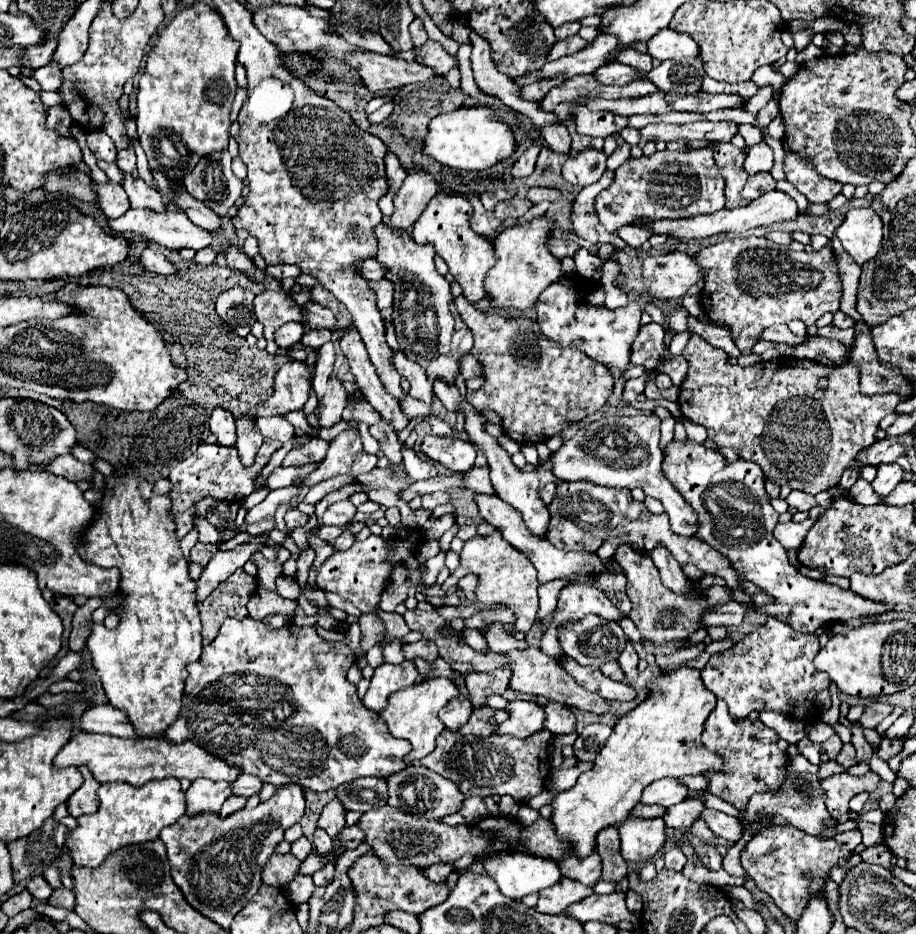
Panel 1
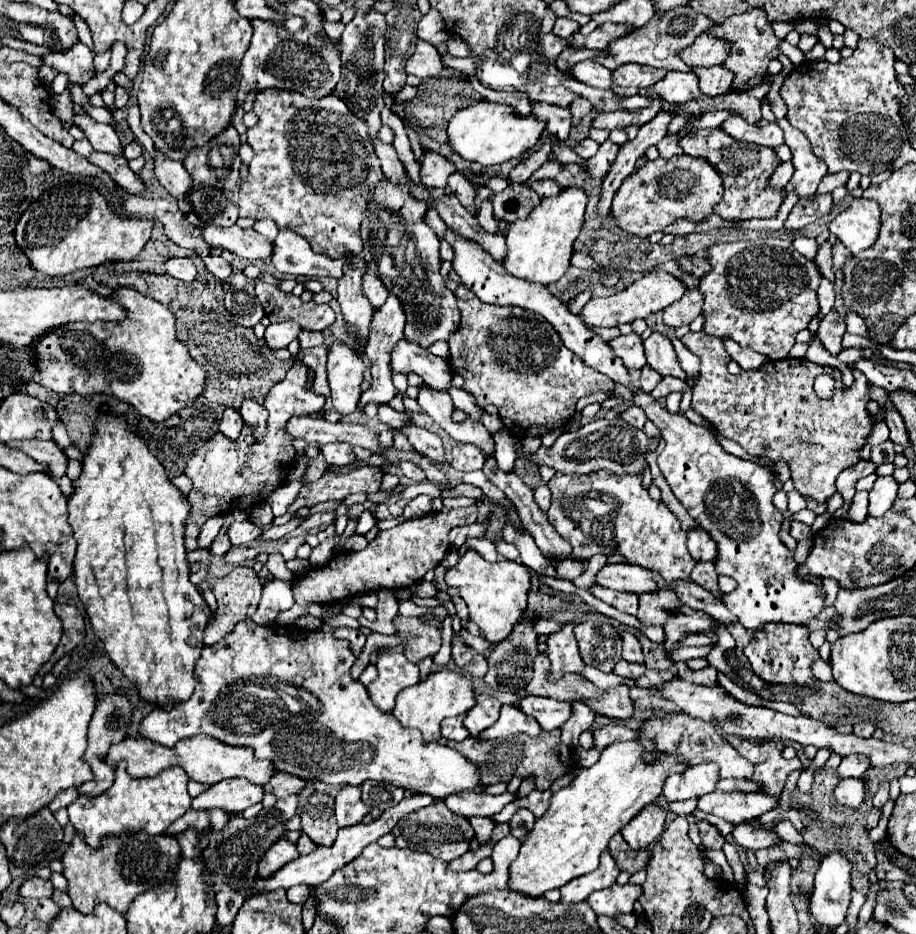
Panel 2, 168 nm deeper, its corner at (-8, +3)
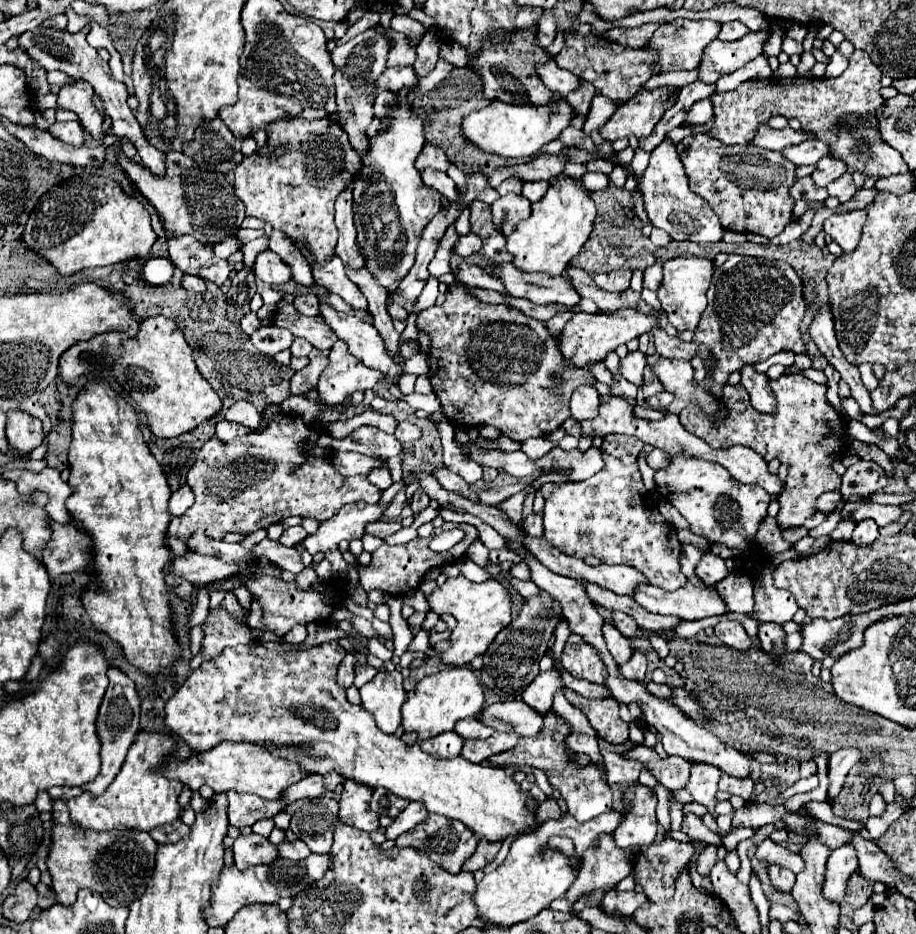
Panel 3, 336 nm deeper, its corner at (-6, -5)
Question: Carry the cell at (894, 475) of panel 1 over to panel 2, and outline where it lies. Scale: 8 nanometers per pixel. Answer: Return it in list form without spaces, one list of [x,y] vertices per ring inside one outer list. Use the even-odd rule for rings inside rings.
[[[887,475],[875,481],[875,487],[869,491],[869,517],[883,517],[897,499],[897,481]]]

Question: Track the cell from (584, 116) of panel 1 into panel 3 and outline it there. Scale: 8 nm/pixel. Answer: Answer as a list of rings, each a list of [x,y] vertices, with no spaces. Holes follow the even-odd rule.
[[[659,87],[653,91],[641,89],[633,101],[619,105],[615,115],[599,129],[605,141],[615,141],[619,137],[647,137],[651,135],[655,123],[677,99],[677,89]]]

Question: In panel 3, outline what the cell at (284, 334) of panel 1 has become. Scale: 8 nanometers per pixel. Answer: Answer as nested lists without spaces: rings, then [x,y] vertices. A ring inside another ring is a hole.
[[[259,327],[253,335],[251,335],[251,343],[265,355],[273,357],[283,349],[289,349],[293,343],[293,335],[287,329],[279,329],[279,327]]]

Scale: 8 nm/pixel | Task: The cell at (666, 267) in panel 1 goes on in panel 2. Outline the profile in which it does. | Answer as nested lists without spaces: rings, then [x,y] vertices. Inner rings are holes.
[[[649,271],[645,277],[611,297],[591,297],[581,309],[581,319],[587,327],[617,327],[621,323],[633,323],[635,319],[647,319],[651,313],[657,313],[679,301],[683,293],[685,285],[677,277],[663,271]]]

